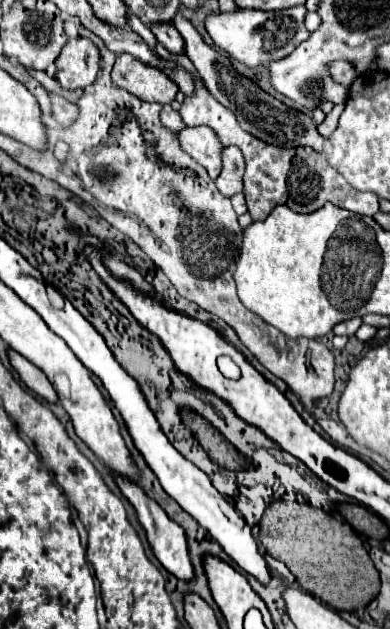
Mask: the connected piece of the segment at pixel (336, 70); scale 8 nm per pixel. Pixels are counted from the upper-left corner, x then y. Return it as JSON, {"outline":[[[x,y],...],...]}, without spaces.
{"outline":[[[344,60],[330,62],[330,64],[328,64],[328,72],[330,72],[330,76],[332,76],[338,84],[342,84],[342,86],[346,86],[346,88],[348,88],[348,86],[354,82],[354,78],[358,76],[356,70],[352,68],[352,64],[350,64],[350,62],[344,62]]]}

